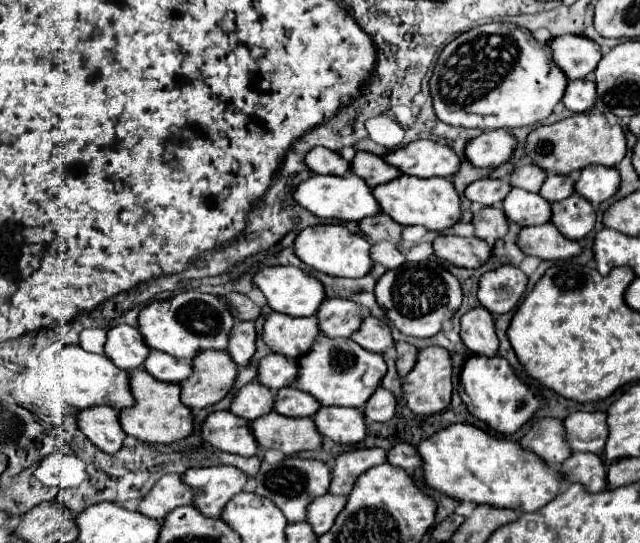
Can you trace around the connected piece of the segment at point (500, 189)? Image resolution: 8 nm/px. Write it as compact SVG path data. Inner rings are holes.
M480 179L466 189L466 197L470 201L476 201L488 207L488 205L498 205L500 201L504 201L504 197L510 191L512 191L512 185L502 179Z

